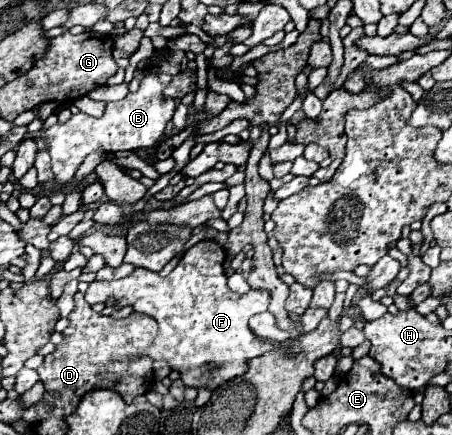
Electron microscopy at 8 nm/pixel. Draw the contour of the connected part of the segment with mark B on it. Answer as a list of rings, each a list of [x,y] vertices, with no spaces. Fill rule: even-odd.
[[[170,55],[166,59],[162,59],[160,63],[156,63],[156,67],[142,79],[140,89],[136,93],[128,93],[122,101],[116,103],[108,103],[106,111],[100,119],[90,117],[86,113],[76,113],[72,115],[66,123],[56,123],[50,129],[44,131],[44,135],[36,141],[38,149],[48,149],[50,157],[52,157],[52,171],[54,171],[54,179],[58,185],[66,185],[74,171],[80,167],[80,163],[84,161],[84,157],[92,151],[106,151],[106,153],[114,153],[114,151],[136,151],[142,147],[152,147],[158,143],[158,139],[162,137],[168,121],[174,115],[174,101],[162,97],[164,87],[170,83],[170,79],[180,71],[180,59],[178,55]]]

